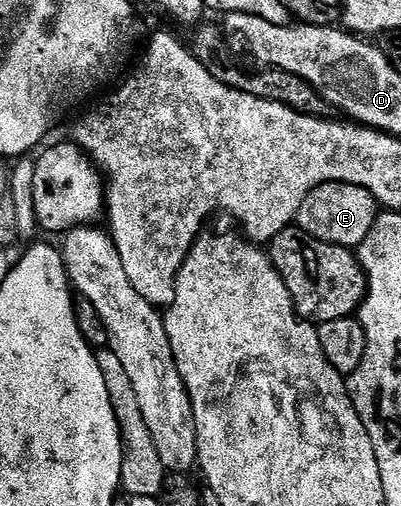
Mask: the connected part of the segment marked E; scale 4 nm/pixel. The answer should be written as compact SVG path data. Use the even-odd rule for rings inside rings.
M329 181L317 185L300 203L300 211L296 218L297 228L303 229L308 235L320 239L324 243L339 245L345 249L354 249L362 245L372 231L374 220L378 218L380 206L376 198L364 187L356 187L352 183Z

